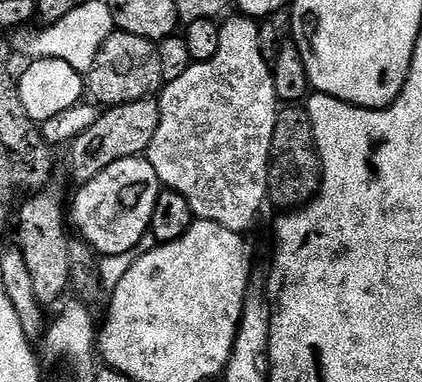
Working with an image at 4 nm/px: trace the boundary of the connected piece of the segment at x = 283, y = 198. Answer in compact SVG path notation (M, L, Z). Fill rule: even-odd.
M288 105L277 114L272 142L272 161L268 164L268 199L284 213L311 203L319 192L322 178L320 155L316 151L314 133L307 110L300 105Z

